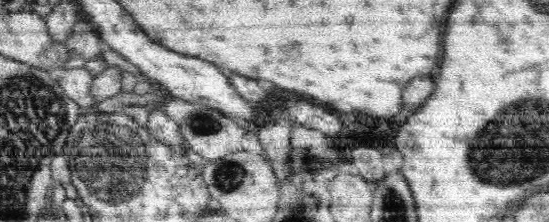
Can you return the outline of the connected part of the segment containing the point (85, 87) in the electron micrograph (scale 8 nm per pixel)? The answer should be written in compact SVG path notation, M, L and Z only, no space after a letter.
M84 68L61 70L57 74L59 86L63 92L80 106L80 114L91 112L97 100L90 97L89 87L93 84L93 75Z

